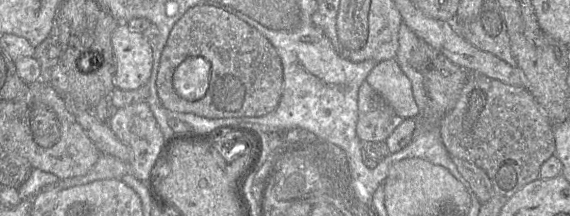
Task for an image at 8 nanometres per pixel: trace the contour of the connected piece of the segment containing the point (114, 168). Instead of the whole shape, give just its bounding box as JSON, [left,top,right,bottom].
[43,154,130,190]

